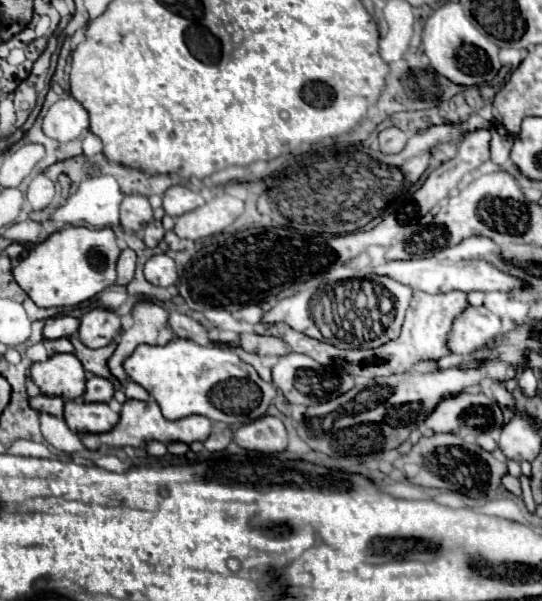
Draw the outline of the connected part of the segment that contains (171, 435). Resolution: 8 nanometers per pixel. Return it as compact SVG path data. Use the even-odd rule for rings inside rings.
M128 399L124 405L122 405L122 417L118 421L118 425L108 431L108 433L100 433L100 435L92 435L92 433L86 433L86 435L80 435L82 443L96 451L100 447L124 447L124 445L130 445L130 447L146 447L146 443L150 441L162 441L162 443L170 443L170 441L182 441L182 443L192 443L192 441L206 441L208 435L212 431L212 421L208 417L202 417L202 415L188 415L184 419L178 419L178 421L168 421L162 417L160 413L160 407L156 401L136 401L136 399Z

